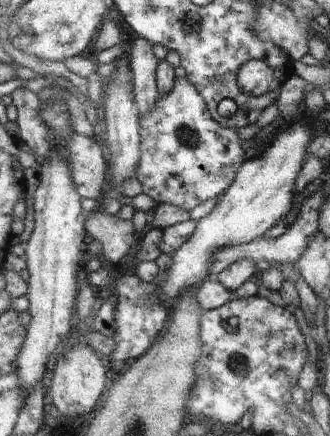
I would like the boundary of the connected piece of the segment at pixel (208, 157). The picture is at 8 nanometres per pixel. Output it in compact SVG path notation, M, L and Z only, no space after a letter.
M187 75L175 81L175 87L169 93L159 93L157 101L149 105L145 115L140 115L141 134L141 165L137 180L142 185L143 193L153 199L156 204L170 203L184 210L195 209L203 201L216 197L217 199L228 191L237 181L237 174L243 167L245 148L243 139L239 138L237 128L227 128L219 122L209 111L204 97Z

